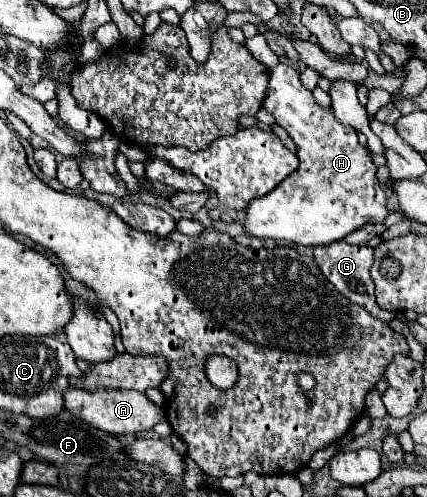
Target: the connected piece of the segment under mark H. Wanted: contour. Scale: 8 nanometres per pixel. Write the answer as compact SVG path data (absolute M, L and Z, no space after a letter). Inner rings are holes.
M280 62L276 68L270 70L268 94L266 94L266 100L264 100L262 108L268 110L268 112L276 118L276 124L282 126L282 128L288 132L288 136L294 140L294 144L296 144L296 148L298 148L296 154L298 154L298 158L300 158L300 166L294 170L294 174L290 174L290 176L288 176L278 188L274 188L270 194L252 200L250 206L246 206L246 210L244 210L244 212L246 212L246 218L244 218L244 224L242 224L242 226L244 226L244 232L246 232L248 236L252 236L252 238L262 238L262 240L266 240L266 238L288 240L288 242L294 242L294 244L300 244L300 246L316 246L316 244L330 244L330 242L342 240L344 236L348 236L350 232L362 228L364 224L376 224L376 222L382 222L382 220L386 218L386 214L388 214L388 208L386 208L386 192L384 192L384 188L378 184L376 166L372 164L372 160L370 160L370 156L368 156L368 148L364 148L364 146L358 144L358 136L356 136L356 130L354 130L354 128L340 124L340 122L334 118L334 114L332 114L330 108L324 110L324 108L320 108L320 106L316 104L312 92L302 86L302 82L300 82L300 72L298 72L298 70L294 70L290 64L284 64L284 62Z

